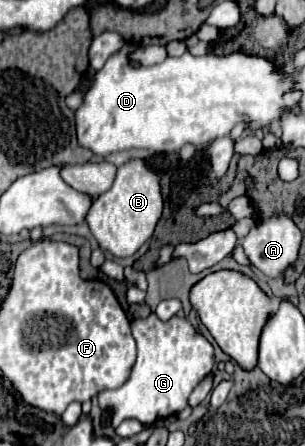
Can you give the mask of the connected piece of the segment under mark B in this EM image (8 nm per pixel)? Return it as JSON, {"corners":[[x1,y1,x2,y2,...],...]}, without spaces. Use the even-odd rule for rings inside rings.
{"corners":[[135,159,127,165,121,165,113,187,93,201,93,207,87,215,87,225,103,251,109,251,115,257,129,257,151,239,161,211,163,197,159,176,144,161]]}

